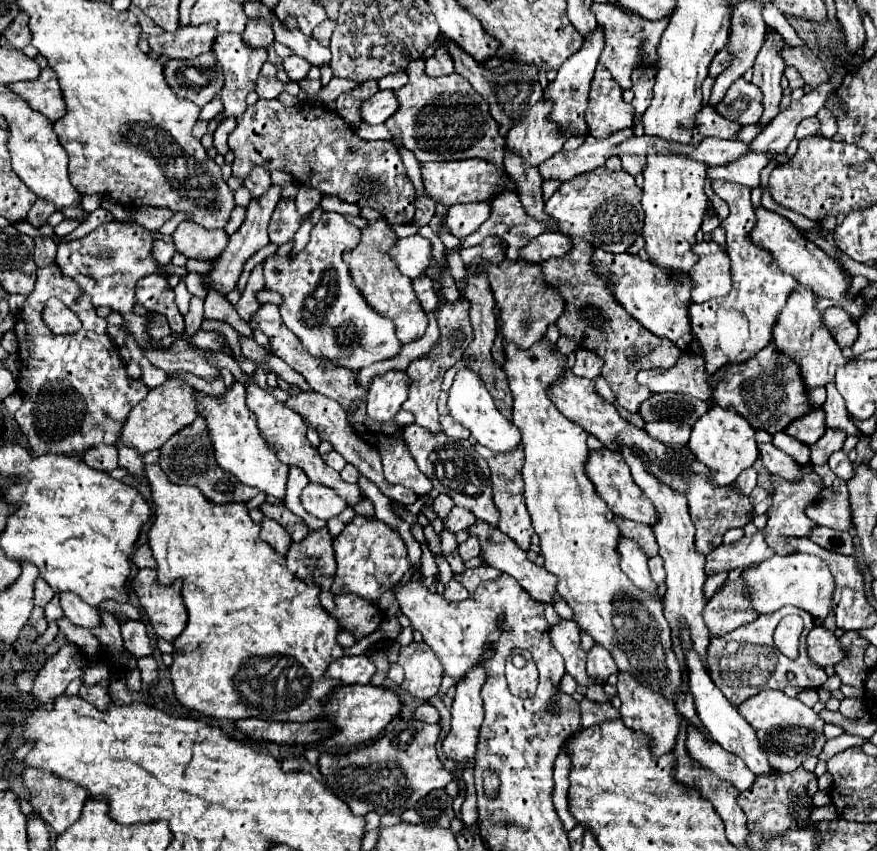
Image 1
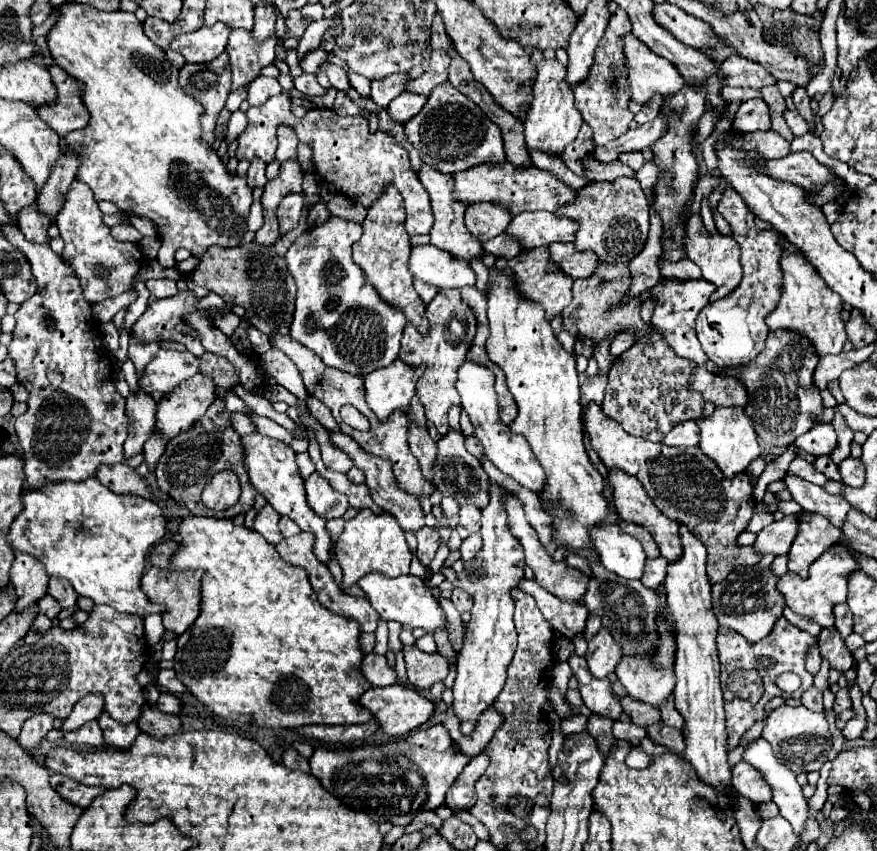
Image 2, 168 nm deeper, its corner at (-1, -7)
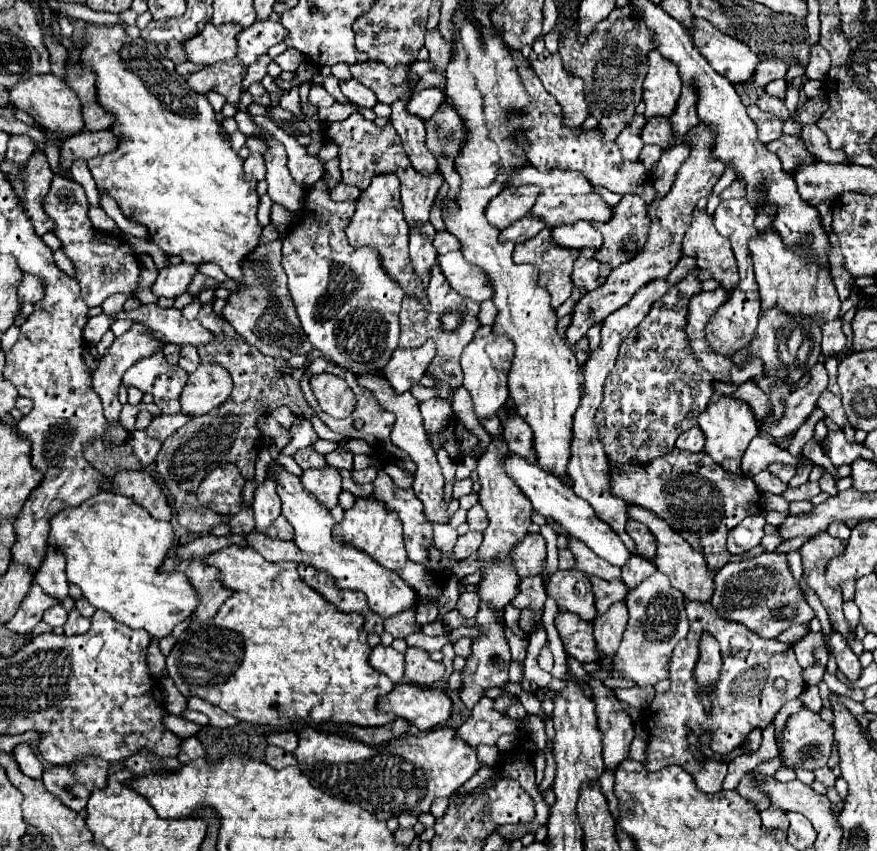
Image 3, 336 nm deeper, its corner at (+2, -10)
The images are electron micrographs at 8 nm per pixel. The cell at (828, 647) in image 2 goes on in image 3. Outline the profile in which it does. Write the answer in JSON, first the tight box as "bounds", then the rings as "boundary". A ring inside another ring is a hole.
{"bounds":[831,633,861,681],"boundary":[[[831,633],[831,651],[837,659],[837,667],[839,671],[849,679],[849,681],[857,681],[861,677],[861,663],[859,663],[859,657],[851,651],[847,639],[839,633]]]}

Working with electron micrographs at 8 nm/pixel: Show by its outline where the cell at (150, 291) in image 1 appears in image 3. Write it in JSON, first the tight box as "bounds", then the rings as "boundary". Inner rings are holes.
{"bounds":[153,263,199,297],"boundary":[[[179,263],[179,265],[167,265],[159,271],[159,277],[153,285],[153,293],[157,297],[179,297],[187,291],[193,275],[199,273],[197,265]]]}

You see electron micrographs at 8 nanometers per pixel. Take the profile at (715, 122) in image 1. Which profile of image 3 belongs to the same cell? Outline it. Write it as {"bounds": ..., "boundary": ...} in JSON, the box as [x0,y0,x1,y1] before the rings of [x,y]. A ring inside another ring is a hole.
{"bounds":[767,135,815,175],"boundary":[[[783,135],[781,139],[769,143],[767,147],[769,147],[769,151],[779,155],[779,159],[785,167],[785,173],[789,173],[789,175],[793,175],[793,171],[797,171],[797,167],[815,161],[813,155],[809,155],[805,143],[801,143],[801,137]]]}

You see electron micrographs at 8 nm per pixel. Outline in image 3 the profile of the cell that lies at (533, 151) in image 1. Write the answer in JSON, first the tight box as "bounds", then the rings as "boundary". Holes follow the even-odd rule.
{"bounds":[531,53,589,127],"boundary":[[[559,53],[531,61],[531,69],[541,79],[543,87],[563,107],[563,115],[569,117],[569,127],[579,127],[589,115],[585,95],[583,95],[583,81],[571,75],[563,67]]]}

